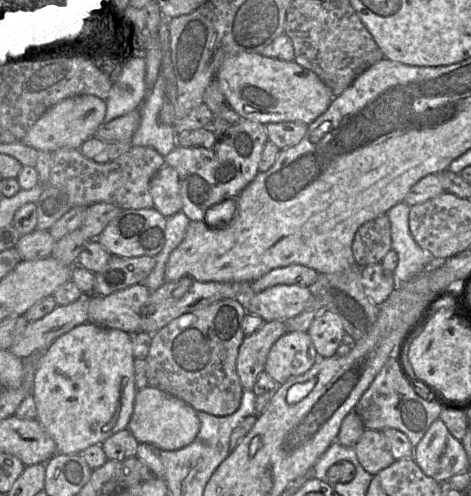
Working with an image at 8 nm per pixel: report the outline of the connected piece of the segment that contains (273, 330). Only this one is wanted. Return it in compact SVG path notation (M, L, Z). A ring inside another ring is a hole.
M286 321L264 322L259 330L245 336L236 359L237 373L245 390L252 390L272 345L287 332Z

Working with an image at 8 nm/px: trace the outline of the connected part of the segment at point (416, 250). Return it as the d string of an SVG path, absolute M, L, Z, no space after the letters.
M400 202L386 213L390 221L391 249L398 255L398 264L393 271L396 287L410 281L426 269L439 267L444 261L435 259L414 240L409 229L410 208L405 202Z

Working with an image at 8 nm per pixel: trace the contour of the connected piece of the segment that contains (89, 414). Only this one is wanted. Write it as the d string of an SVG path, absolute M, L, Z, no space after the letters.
M88 322L58 337L42 354L35 373L32 396L37 417L54 440L59 454L81 454L91 445L101 445L113 434L128 427L137 388L134 377L134 335Z

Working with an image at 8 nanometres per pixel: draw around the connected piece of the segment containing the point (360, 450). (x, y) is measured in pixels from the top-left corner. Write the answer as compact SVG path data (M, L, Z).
M365 429L354 448L362 467L373 476L395 461L380 430Z

